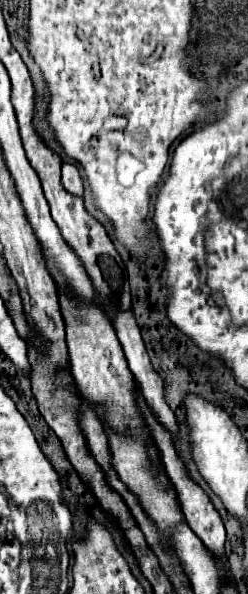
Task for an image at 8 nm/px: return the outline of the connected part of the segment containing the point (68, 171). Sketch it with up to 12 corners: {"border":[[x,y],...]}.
{"border":[[61,166],[61,186],[83,196],[83,180],[75,166]]}

